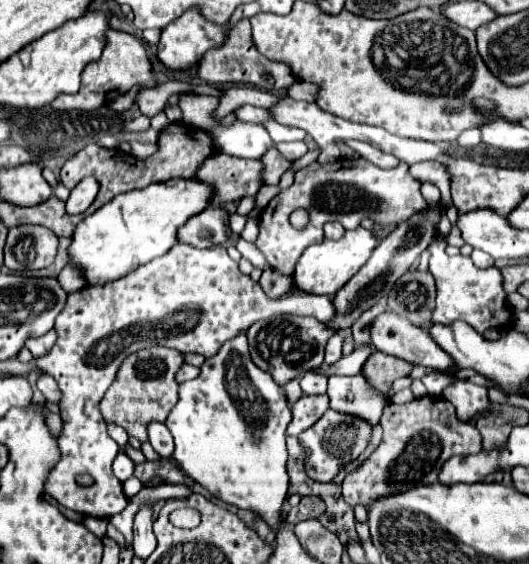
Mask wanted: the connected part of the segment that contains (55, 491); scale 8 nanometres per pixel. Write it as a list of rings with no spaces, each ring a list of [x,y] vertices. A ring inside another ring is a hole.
[[[178,243],[157,261],[149,261],[117,281],[87,285],[69,295],[55,323],[57,343],[49,353],[33,359],[43,373],[55,377],[61,391],[59,413],[63,429],[57,437],[61,457],[45,481],[45,493],[59,505],[99,519],[109,519],[127,507],[129,499],[123,493],[123,483],[111,471],[119,445],[107,435],[99,413],[99,401],[127,355],[161,345],[179,353],[213,357],[225,341],[237,337],[259,319],[287,313],[313,315],[327,323],[335,317],[333,297],[291,293],[281,299],[269,299],[259,283],[239,271],[224,246],[203,249],[203,255],[201,261],[201,249]],[[81,473],[93,475],[95,485],[87,489],[75,487],[75,477]]]

